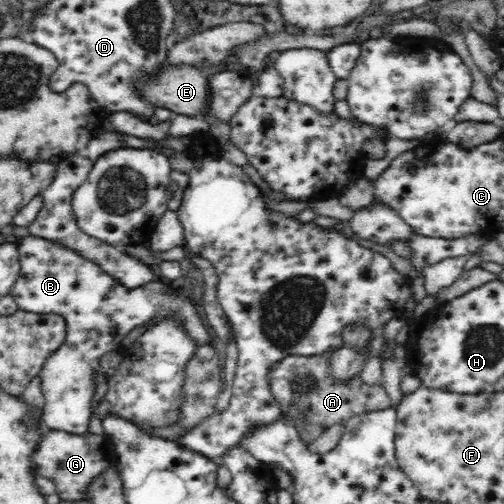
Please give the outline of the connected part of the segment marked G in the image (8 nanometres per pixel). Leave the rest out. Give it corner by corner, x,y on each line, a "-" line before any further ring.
48,430
34,454
34,473
54,481
55,492
64,501
87,500
87,488
110,467
106,453
106,437
99,434
70,434
61,430

